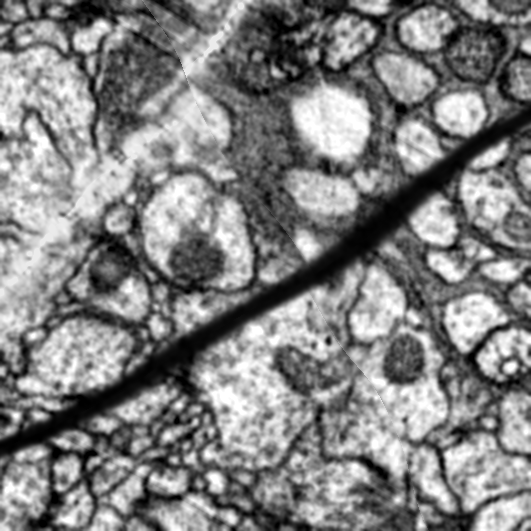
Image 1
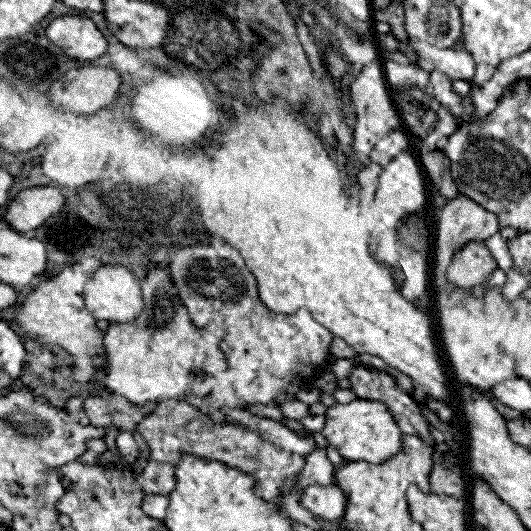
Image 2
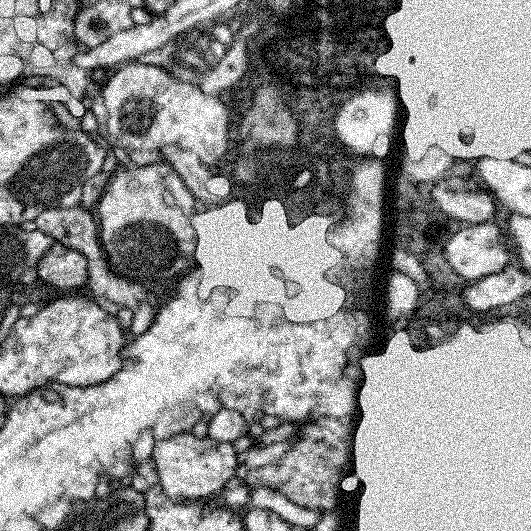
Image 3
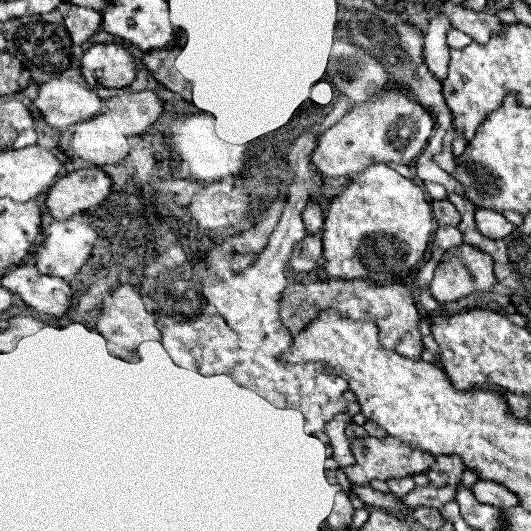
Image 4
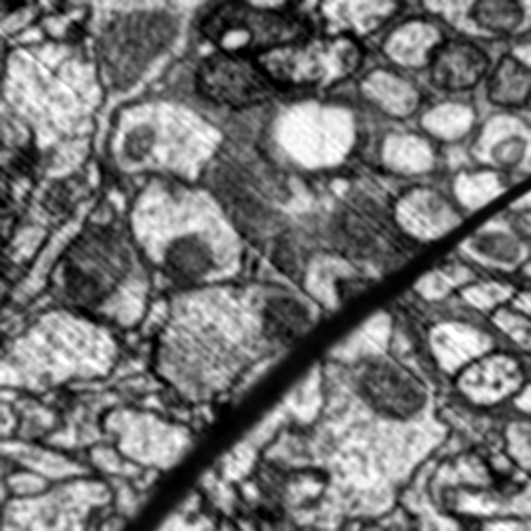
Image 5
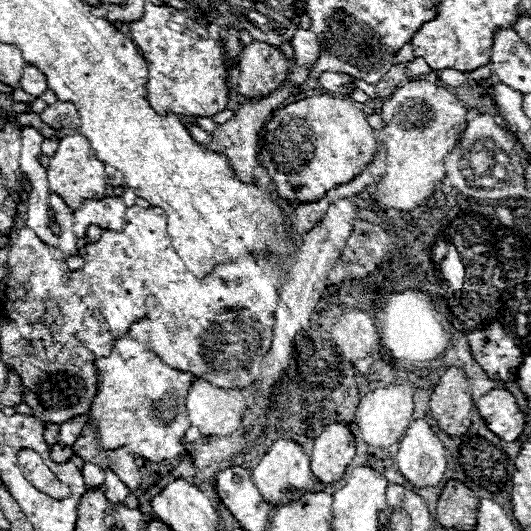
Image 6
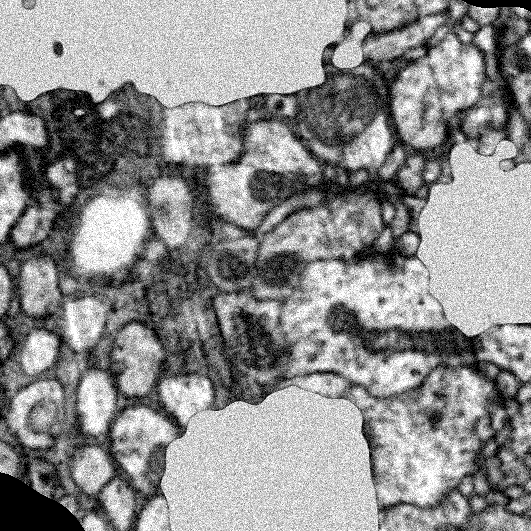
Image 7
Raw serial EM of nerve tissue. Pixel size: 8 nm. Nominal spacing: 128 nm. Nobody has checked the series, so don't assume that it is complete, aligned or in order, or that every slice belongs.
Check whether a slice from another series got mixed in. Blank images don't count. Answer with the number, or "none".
none

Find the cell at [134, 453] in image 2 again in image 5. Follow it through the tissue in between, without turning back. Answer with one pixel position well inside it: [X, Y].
[433, 529]

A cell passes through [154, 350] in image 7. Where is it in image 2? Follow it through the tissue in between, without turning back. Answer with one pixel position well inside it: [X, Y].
[34, 207]

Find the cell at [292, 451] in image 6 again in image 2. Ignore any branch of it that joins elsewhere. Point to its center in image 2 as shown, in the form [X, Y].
[16, 261]

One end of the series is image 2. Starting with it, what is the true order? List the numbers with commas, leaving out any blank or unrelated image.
2, 3, 6, 4, 1, 5, 7

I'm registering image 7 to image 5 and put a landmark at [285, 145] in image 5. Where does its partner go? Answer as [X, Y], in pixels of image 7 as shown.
[125, 224]

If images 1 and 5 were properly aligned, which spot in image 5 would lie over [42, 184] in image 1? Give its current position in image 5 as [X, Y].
[43, 157]

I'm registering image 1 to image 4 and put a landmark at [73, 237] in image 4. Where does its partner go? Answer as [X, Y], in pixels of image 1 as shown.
[433, 207]

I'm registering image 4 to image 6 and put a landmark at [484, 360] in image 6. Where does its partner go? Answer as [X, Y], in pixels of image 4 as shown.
[154, 80]

